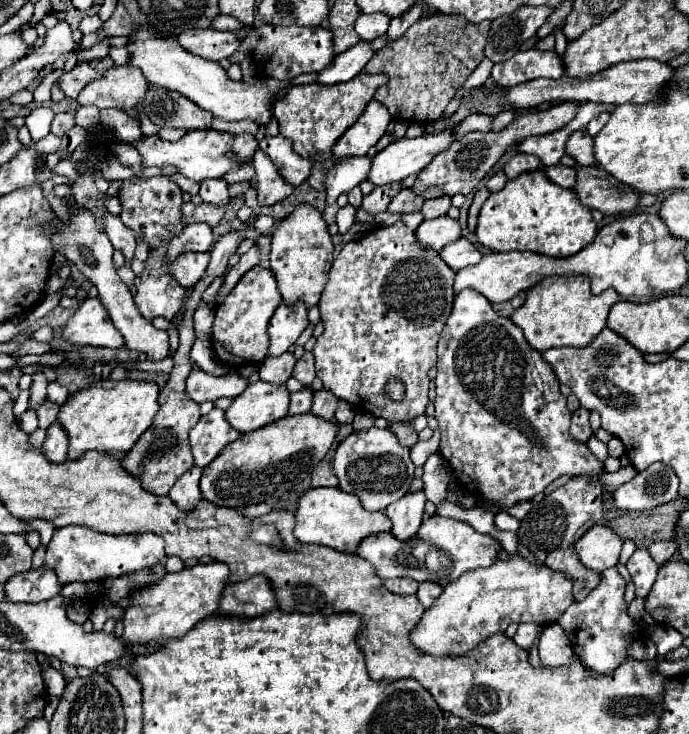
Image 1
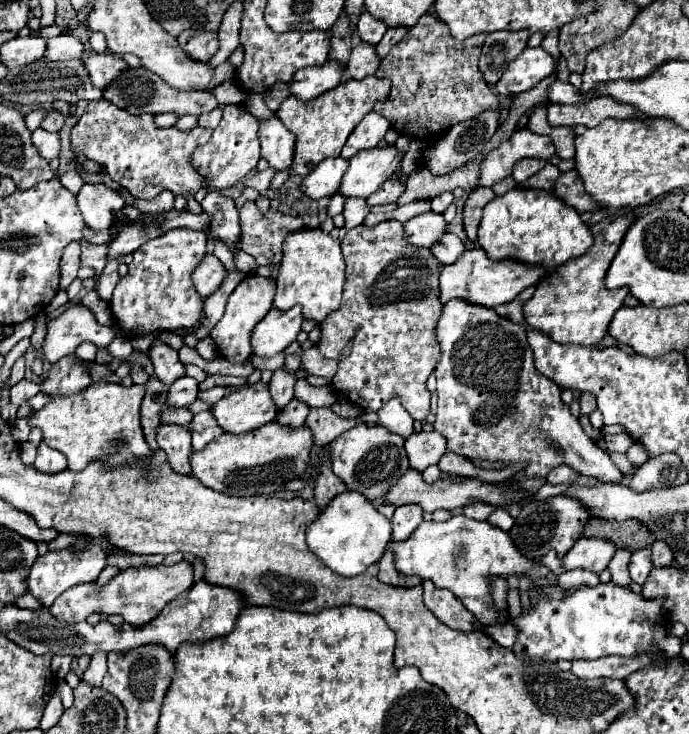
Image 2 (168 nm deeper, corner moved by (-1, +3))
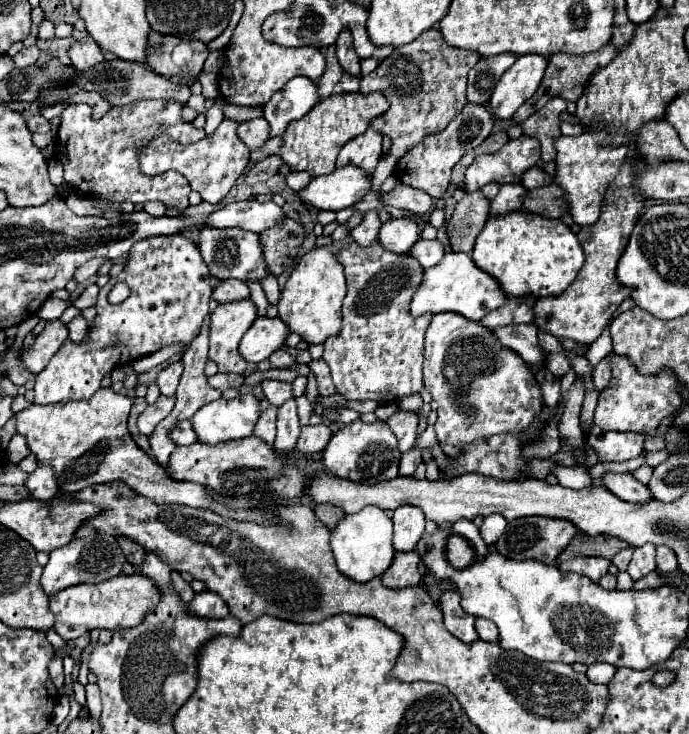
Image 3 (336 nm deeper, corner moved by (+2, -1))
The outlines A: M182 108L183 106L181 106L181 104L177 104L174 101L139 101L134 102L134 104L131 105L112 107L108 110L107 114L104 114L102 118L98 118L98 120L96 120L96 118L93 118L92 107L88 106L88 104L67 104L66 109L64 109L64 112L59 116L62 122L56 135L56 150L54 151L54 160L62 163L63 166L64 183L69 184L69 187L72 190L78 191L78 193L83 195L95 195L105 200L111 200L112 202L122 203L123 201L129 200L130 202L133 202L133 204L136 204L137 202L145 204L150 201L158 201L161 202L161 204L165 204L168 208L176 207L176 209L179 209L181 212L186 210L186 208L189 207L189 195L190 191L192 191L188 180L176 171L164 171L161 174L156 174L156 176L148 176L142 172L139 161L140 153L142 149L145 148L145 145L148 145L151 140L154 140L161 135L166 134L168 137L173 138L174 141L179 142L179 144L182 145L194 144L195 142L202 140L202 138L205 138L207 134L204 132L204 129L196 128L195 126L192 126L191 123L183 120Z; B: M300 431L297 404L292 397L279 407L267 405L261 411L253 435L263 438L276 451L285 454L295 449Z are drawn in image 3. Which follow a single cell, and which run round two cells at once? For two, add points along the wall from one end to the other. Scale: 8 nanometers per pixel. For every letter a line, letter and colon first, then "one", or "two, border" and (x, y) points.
A: one
B: two, border (278, 407), (276, 426), (273, 445)

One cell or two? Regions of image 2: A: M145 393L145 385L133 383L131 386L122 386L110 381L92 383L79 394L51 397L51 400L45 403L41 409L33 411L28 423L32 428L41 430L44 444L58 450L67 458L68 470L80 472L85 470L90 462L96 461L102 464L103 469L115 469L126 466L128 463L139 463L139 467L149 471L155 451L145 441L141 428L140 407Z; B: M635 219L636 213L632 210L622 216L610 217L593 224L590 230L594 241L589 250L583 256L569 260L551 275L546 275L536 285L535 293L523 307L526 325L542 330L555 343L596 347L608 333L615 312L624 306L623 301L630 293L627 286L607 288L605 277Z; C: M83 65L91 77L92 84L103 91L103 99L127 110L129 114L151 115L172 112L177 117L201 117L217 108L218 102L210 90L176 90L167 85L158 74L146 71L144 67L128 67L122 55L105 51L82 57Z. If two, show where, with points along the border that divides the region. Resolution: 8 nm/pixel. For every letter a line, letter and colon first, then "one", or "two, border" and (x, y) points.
A: one
B: one
C: two, border (128, 67), (115, 78), (102, 90)

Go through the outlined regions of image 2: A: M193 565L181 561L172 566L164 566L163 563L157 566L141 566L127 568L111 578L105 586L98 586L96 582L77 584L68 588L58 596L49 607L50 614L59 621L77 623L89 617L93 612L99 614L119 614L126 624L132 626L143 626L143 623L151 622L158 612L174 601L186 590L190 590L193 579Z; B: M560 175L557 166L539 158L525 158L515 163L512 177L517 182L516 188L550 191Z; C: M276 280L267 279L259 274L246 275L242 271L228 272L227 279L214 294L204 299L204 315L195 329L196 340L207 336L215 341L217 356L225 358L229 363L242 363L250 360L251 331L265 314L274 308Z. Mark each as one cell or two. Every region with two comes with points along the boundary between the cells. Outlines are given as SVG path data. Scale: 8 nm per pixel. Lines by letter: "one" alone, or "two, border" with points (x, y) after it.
A: one
B: two, border (547, 162), (526, 181), (517, 183)
C: two, border (246, 275), (230, 292), (225, 302), (225, 309), (210, 330), (210, 334)

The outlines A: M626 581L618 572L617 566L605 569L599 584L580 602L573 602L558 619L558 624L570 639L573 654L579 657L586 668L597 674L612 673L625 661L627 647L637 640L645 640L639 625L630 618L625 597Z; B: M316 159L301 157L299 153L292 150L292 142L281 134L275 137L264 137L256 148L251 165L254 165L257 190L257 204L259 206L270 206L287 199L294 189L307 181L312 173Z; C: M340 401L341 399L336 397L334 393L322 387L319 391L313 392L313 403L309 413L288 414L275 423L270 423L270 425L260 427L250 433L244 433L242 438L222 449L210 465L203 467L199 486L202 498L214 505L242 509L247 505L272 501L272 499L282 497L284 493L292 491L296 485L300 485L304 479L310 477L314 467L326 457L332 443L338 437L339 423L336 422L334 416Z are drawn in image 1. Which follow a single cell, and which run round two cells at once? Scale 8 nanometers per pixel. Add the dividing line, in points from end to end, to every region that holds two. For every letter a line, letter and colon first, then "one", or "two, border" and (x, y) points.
A: one
B: two, border (259, 147), (269, 157), (277, 171), (295, 187)
C: two, border (310, 412), (322, 416), (334, 420)

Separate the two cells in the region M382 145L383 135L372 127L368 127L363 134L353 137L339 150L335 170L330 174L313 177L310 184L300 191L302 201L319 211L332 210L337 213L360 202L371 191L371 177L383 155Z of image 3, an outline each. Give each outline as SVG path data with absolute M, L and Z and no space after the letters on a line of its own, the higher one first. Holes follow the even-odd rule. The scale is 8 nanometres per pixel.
M372 127L363 134L353 137L339 150L336 167L347 165L360 166L366 173L375 172L380 157L383 155L383 135Z
M360 166L336 167L330 174L313 177L310 184L300 191L299 196L304 203L319 211L332 210L338 213L339 210L351 208L371 191L371 177L372 174L366 173Z

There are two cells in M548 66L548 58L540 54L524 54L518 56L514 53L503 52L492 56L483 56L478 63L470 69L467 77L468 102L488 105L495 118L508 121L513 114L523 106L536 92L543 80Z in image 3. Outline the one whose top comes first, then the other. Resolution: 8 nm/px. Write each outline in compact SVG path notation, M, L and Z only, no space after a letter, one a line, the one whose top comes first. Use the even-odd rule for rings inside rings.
M510 52L480 57L478 63L468 72L468 102L488 105L494 87L517 58L518 55Z
M540 54L518 56L514 64L504 72L504 75L500 78L490 95L488 107L495 118L503 119L504 121L513 119L513 114L519 110L520 106L523 106L524 102L535 94L538 86L541 84L541 80L543 80L547 66L548 58L540 56Z

